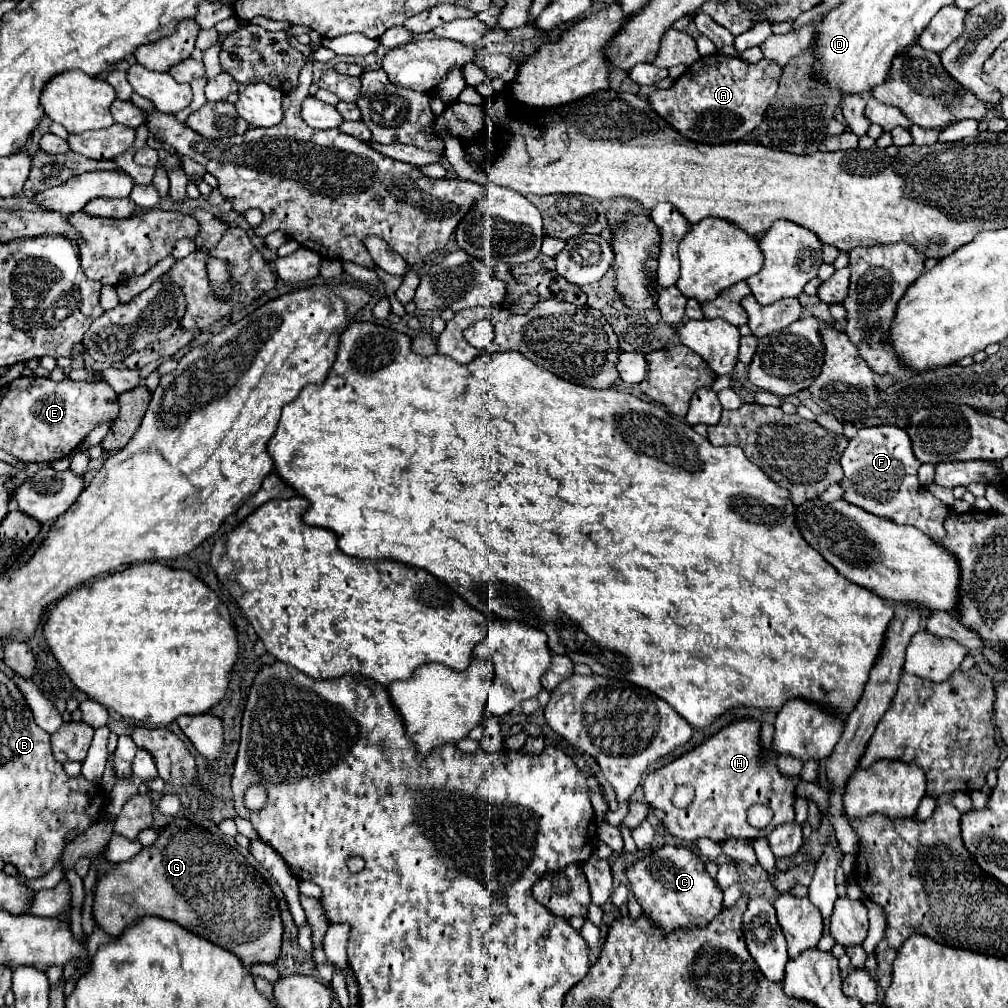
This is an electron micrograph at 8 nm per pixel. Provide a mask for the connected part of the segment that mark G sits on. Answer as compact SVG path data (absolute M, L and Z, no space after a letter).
M188 819L172 821L158 835L152 847L144 847L130 861L110 867L110 871L96 883L94 919L108 935L120 937L134 921L140 921L148 915L174 921L188 931L198 933L214 945L234 953L246 967L256 963L276 963L280 957L284 925L276 895L266 883L266 877L262 877L256 867L252 867L232 845L224 843L218 835L212 835L208 829L202 829Z

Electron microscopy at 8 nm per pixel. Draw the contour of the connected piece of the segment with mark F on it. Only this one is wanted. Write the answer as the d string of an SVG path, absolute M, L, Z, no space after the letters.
M890 425L860 429L856 437L850 439L850 445L840 459L840 465L844 471L844 479L840 485L846 489L844 501L862 507L872 515L886 517L894 523L918 527L934 541L940 541L946 535L942 523L950 507L938 501L934 495L924 493L922 485L918 483L916 469L922 463L920 459L916 459L912 451L912 441L904 429Z

